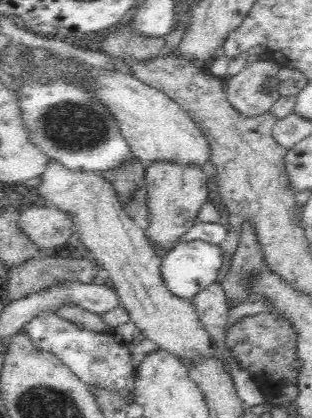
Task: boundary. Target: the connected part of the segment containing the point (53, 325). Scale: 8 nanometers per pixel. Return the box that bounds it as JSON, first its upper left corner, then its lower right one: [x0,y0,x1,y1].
[21,310,142,401]

